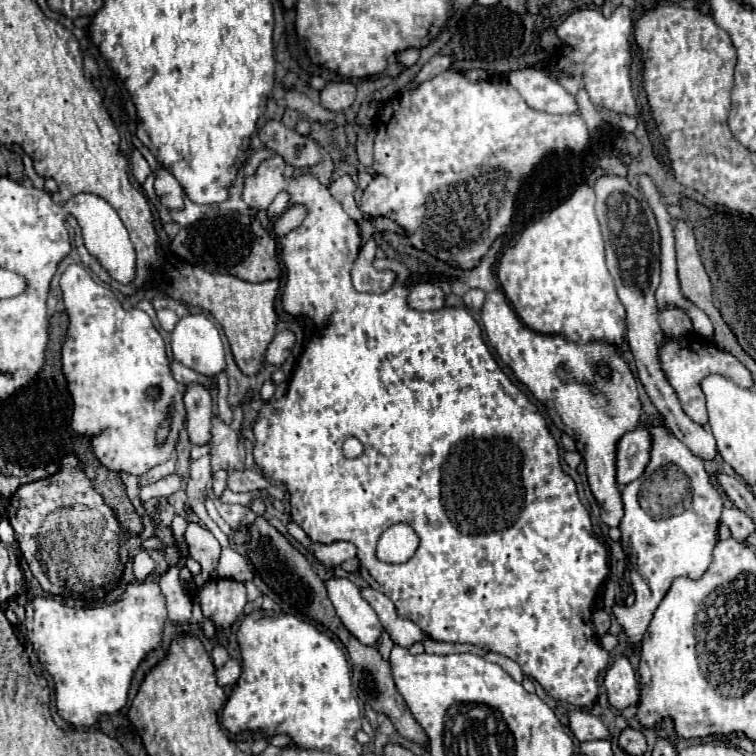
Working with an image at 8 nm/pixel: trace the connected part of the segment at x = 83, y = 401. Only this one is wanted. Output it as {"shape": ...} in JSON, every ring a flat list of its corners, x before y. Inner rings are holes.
{"shape":[[73,264,63,272,61,290,65,312,69,314,61,364,73,398,73,434,87,436,93,454,111,472,141,476,147,470,165,464,179,442,179,432,185,422,185,386,175,382,171,374,163,336,153,326,149,314,139,308,123,310,111,288,97,284,79,264],[155,388,157,394,151,396,151,390],[175,400,177,424,173,424,167,442,157,446,155,430,165,418,167,406]]}

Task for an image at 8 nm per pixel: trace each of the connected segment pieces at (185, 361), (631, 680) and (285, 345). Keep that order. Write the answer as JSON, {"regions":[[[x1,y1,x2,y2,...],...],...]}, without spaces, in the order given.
{"regions":[[[189,314,177,322,171,332,171,352,177,362,199,374,217,376,225,370,221,336,203,314]],[[617,656,605,674,605,688,609,696,609,704,617,710,627,706,635,706,639,700,639,688,635,680,635,672,627,660,627,656]],[[283,330,283,332,277,332,271,340,271,344,267,346,267,352,265,352,265,362,267,364,273,364,273,366,281,366,287,356,291,354,291,348,295,344,295,336,293,332,289,330]]]}

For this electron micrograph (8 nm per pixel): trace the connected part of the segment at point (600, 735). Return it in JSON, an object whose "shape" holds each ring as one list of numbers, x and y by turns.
{"shape":[[573,710,569,712,569,726,579,742,585,740,605,740,609,736,609,730,601,722,599,716,593,716,587,710]]}

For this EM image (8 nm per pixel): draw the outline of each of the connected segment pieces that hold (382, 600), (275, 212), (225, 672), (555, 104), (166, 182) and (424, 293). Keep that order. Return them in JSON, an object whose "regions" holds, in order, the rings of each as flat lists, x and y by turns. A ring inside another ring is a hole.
{"regions":[[[365,586,365,588,361,588,361,596,373,606,373,610,377,612,381,624,391,634,395,644,399,644,403,648,409,648,411,644,423,642,427,638,427,634,415,622,409,622,409,620,405,620,397,614,393,602,385,594]],[[277,195,267,209,269,218,280,216,289,206,289,195]],[[229,658,227,664,217,670,217,684,219,686,229,686,239,678,239,674,241,674,241,664,237,660]],[[525,68,507,76,509,84,525,98,533,110,551,114,577,114,579,106,573,94,569,94,557,80,543,70]],[[161,168,157,172,155,192,157,192,157,196,161,198,161,204,167,210,181,210,183,208,183,196,185,196,185,192,183,192,181,184,173,178,173,174,169,174,169,170]],[[419,282,409,292,409,304,415,310,441,310,445,306,445,292,431,282]]]}

